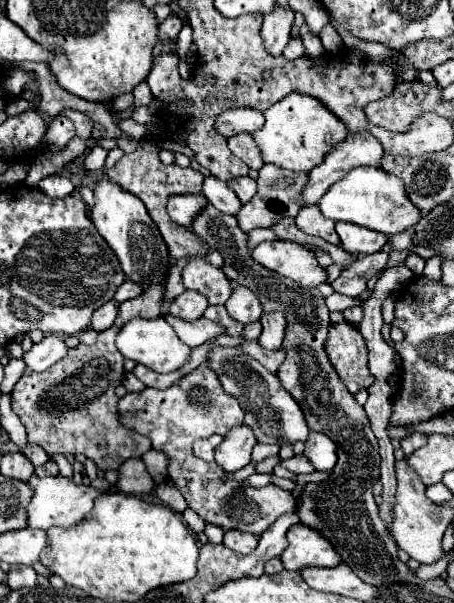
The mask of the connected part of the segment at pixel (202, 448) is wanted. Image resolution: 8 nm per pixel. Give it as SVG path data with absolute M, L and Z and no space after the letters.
M214 434L208 439L198 440L194 443L194 453L204 461L214 461L214 449L222 442L223 437Z

